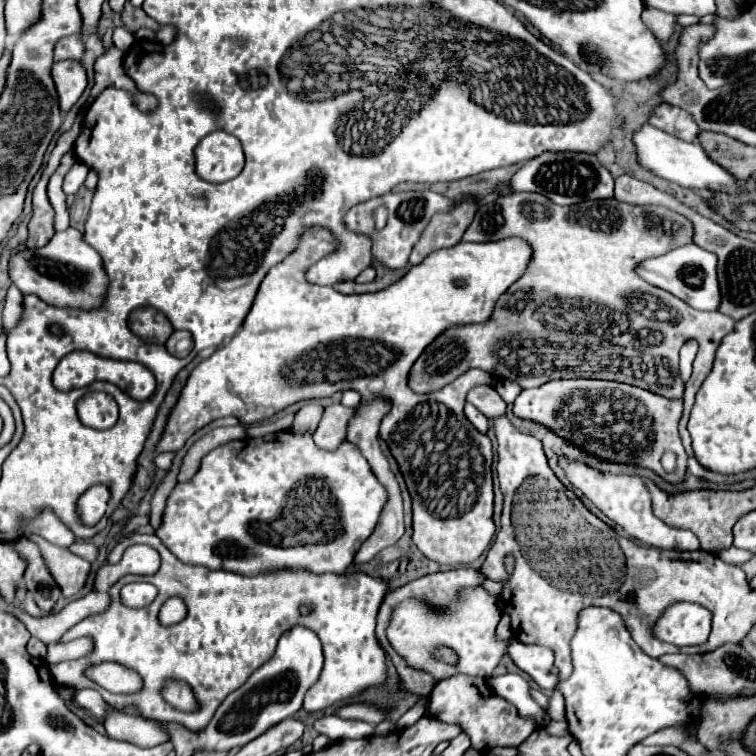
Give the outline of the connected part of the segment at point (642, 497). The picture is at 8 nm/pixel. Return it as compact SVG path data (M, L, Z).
M559 455L559 465L565 473L565 477L571 481L571 485L597 509L607 515L611 521L615 521L629 537L657 549L699 549L699 541L693 531L687 529L675 529L663 523L661 519L655 519L651 511L651 499L643 485L643 479L639 475L613 475L603 473L599 469L593 469L585 463L579 463L577 459L567 459L565 455Z

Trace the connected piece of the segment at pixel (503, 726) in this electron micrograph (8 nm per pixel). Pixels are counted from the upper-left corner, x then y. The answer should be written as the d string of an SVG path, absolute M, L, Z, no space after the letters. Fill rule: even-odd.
M454 675L433 687L430 696L430 715L445 723L459 724L477 751L487 751L491 747L519 747L537 729L535 719L521 717L517 707L495 695L481 677Z

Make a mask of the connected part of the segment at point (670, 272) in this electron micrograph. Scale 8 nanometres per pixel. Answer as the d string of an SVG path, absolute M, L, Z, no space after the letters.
M689 243L689 245L683 245L683 247L669 251L665 255L651 257L645 263L639 263L639 267L635 267L635 273L643 281L647 281L659 289L665 289L665 291L673 293L675 297L683 299L693 309L717 311L721 295L719 295L719 281L717 281L715 267L717 267L717 257L711 251L705 251L705 249Z

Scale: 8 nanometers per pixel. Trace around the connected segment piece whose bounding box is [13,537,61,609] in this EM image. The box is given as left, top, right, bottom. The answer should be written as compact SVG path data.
M19 537L13 543L13 547L15 547L15 551L19 551L19 555L23 555L25 563L27 563L25 573L23 573L25 589L33 595L35 603L41 609L51 609L55 605L55 601L61 597L61 591L59 591L57 583L53 581L53 577L47 573L39 547L25 537Z

